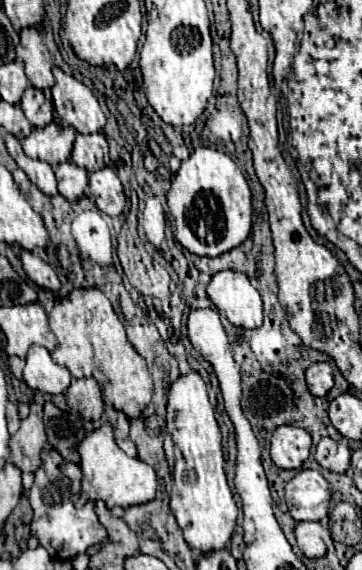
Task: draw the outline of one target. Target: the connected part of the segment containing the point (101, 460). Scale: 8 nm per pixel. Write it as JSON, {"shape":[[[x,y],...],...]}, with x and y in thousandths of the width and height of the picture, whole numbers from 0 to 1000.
{"shape":[[[287,744],[282,751],[249,758],[221,779],[215,779],[215,796],[221,796],[221,821],[227,821],[227,863],[249,877],[287,877],[298,891],[309,888],[365,888],[365,884],[398,884],[425,874],[431,867],[431,828],[420,818],[398,814],[381,804],[354,804],[326,782],[320,782],[309,747]]]}

